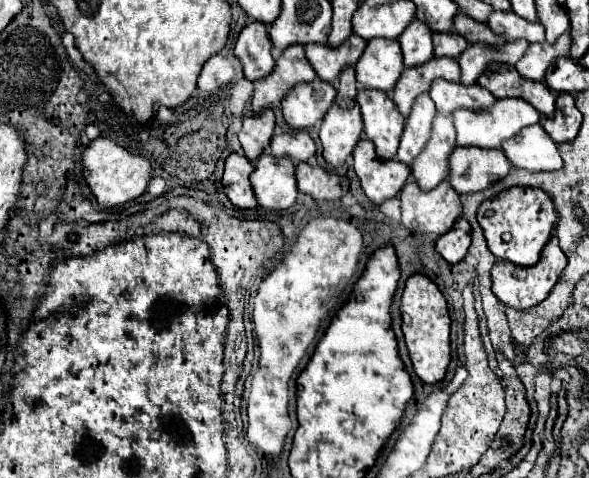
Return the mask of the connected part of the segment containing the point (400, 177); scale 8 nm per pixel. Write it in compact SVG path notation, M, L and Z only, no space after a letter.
M362 139L354 149L354 171L362 183L366 197L374 205L382 205L386 199L392 199L404 187L410 167L390 159L382 161L374 153L374 145L368 139Z

